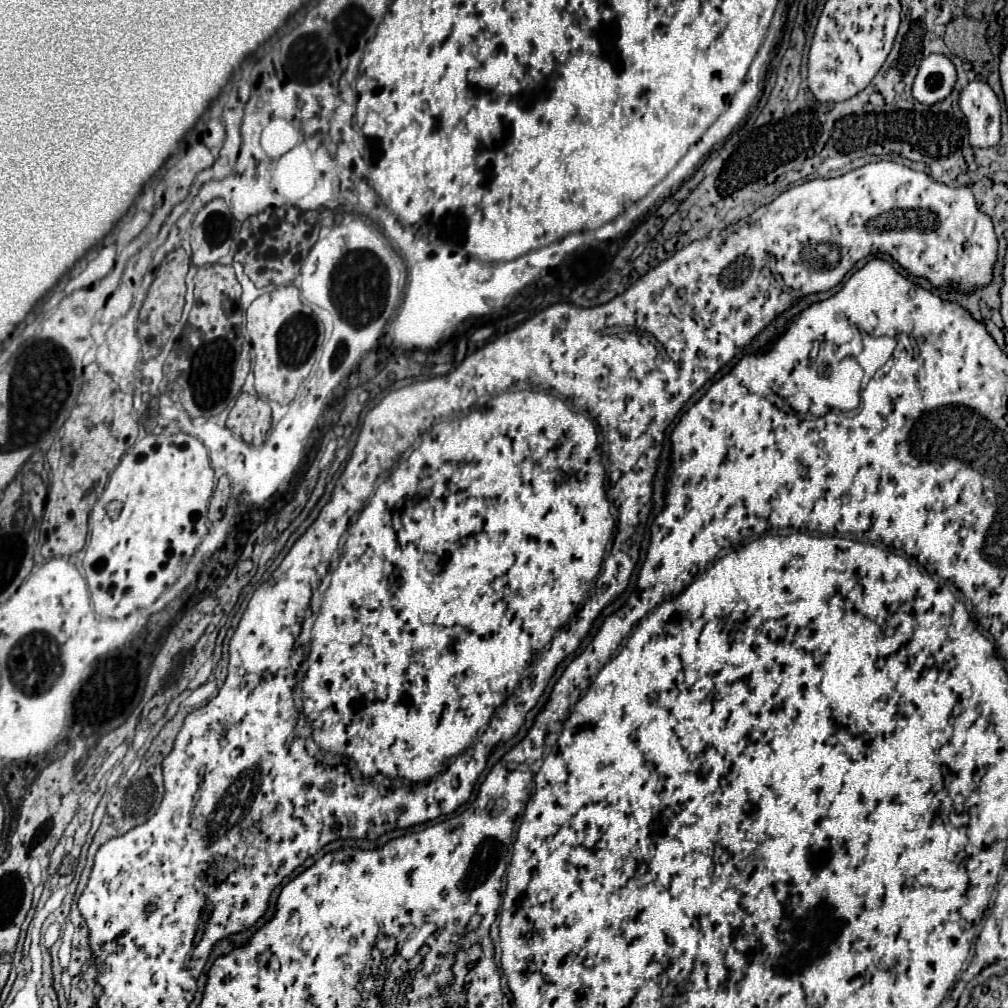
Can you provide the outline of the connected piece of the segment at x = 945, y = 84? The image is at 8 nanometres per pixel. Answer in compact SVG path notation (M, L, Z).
M930 54L922 60L916 74L912 94L920 104L936 104L950 96L956 84L956 68L944 54Z

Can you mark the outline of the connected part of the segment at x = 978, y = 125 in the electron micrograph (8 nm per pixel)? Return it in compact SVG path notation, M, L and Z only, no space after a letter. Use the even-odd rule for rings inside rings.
M973 81L960 94L970 144L974 148L992 148L1001 139L1001 105L992 88L982 81Z

